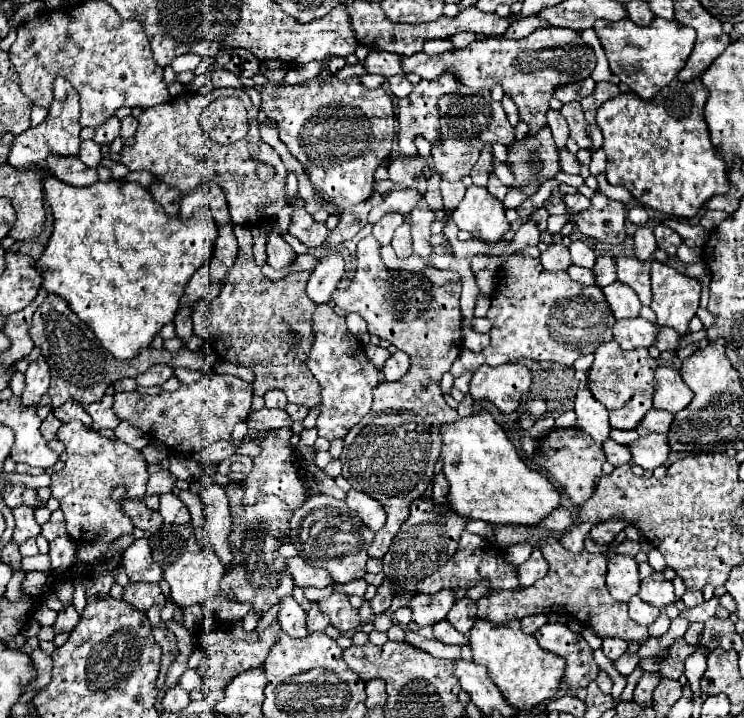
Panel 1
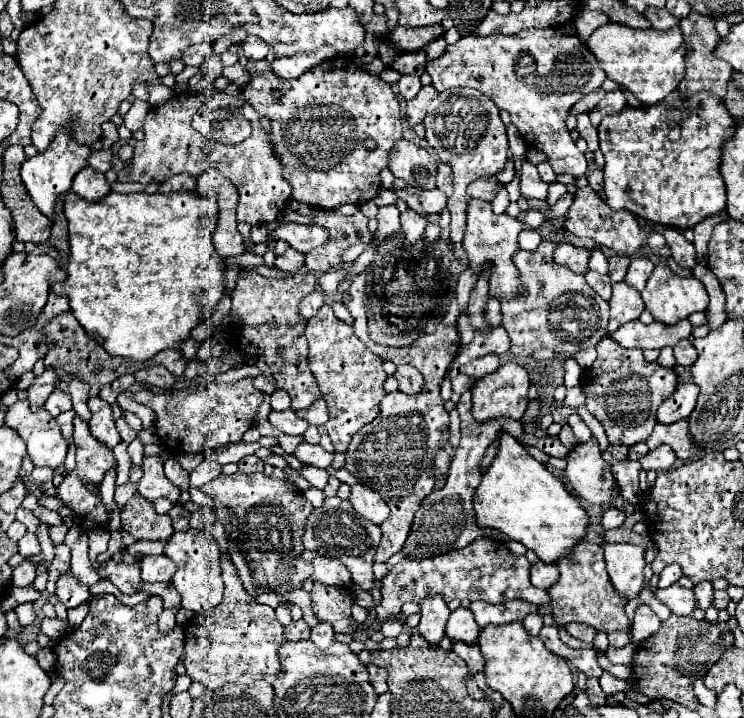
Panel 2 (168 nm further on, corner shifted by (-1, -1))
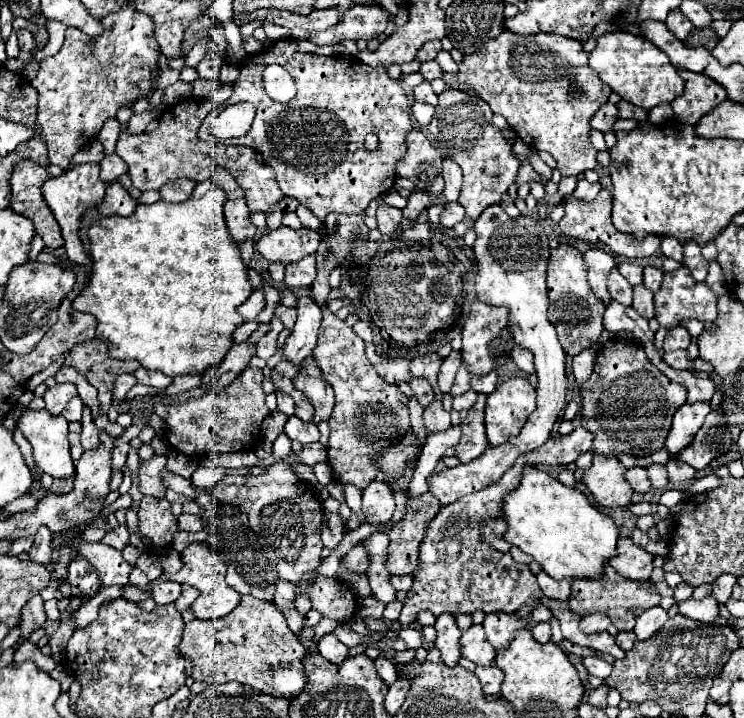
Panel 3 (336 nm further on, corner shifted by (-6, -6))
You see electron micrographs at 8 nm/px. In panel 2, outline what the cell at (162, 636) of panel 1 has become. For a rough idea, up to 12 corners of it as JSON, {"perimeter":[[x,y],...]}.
{"perimeter":[[178,608],[164,610],[158,618],[158,630],[174,630]]}

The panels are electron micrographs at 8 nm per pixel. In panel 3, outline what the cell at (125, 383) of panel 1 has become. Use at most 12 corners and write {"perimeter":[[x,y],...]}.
{"perimeter":[[131,373],[115,379],[113,397],[123,401],[137,381]]}

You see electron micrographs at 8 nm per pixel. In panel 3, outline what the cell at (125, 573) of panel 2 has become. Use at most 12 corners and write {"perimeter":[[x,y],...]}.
{"perimeter":[[87,543],[75,549],[99,573],[103,585],[127,585],[131,565],[105,543]]}

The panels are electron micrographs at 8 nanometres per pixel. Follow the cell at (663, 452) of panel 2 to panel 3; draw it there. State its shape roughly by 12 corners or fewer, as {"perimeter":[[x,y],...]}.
{"perimeter":[[679,459],[667,461],[671,483],[689,481],[695,469]]}

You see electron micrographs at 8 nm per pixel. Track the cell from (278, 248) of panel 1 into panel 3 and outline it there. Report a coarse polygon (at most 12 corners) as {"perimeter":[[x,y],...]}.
{"perimeter":[[315,255],[285,267],[289,289],[311,287],[315,281]]}

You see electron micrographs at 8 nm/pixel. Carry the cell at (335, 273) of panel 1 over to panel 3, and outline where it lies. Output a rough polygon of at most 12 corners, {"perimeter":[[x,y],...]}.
{"perimeter":[[297,299],[297,321],[281,357],[299,365],[317,343],[319,305]]}

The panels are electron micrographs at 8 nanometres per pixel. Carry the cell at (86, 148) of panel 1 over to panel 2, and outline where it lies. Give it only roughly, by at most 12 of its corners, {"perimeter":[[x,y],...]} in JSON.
{"perimeter":[[108,148],[92,152],[88,164],[98,172],[110,170],[112,152]]}

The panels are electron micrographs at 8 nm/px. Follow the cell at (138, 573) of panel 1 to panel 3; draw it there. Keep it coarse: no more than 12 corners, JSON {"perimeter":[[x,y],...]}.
{"perimeter":[[175,581],[153,587],[157,605],[175,603],[181,595],[181,585]]}

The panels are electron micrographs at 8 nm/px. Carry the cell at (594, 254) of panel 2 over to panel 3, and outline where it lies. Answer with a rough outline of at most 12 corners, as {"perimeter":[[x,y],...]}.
{"perimeter":[[613,269],[609,275],[611,297],[631,305],[633,285]]}

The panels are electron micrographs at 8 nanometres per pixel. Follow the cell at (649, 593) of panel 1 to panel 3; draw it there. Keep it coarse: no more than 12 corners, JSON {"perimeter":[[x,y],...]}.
{"perimeter":[[713,597],[679,603],[679,613],[711,623],[719,617]]}

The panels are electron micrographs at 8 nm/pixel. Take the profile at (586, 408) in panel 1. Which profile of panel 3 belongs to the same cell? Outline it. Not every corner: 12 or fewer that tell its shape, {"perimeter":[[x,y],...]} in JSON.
{"perimeter":[[643,467],[627,469],[633,491],[645,495],[653,487]]}

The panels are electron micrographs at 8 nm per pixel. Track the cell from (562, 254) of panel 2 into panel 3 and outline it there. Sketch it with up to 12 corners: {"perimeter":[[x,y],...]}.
{"perimeter":[[601,249],[585,253],[589,285],[607,307],[609,271],[617,263]]}

